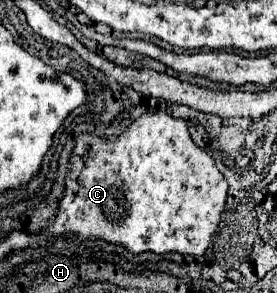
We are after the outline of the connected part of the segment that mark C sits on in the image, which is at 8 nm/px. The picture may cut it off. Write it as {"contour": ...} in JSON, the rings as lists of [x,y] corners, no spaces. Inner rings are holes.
{"contour":[[[145,112],[115,138],[93,134],[81,134],[77,138],[65,176],[65,192],[51,218],[51,236],[73,234],[83,240],[101,238],[125,244],[135,254],[145,250],[157,254],[173,250],[201,256],[219,226],[225,198],[227,180],[217,170],[213,158],[191,140],[187,124],[167,112]]]}

